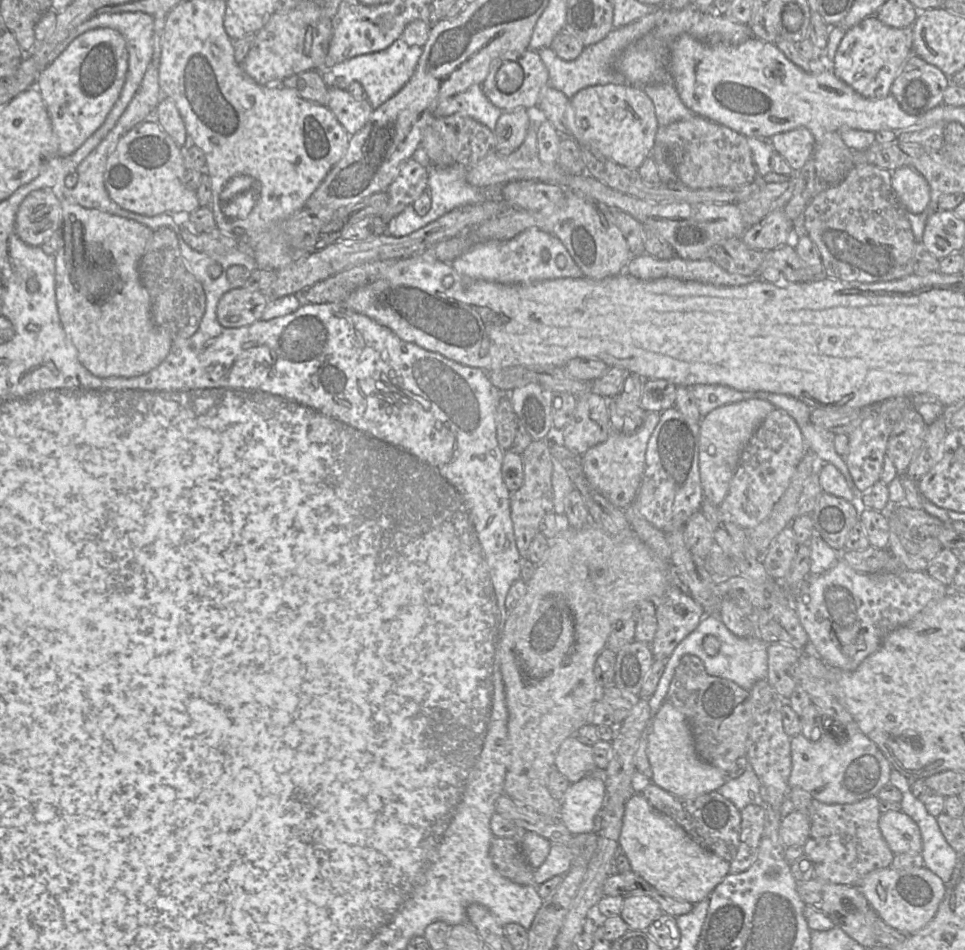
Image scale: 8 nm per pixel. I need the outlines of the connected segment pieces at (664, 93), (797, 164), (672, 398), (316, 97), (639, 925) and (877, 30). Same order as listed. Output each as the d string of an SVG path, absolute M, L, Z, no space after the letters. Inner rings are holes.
M671 77L659 84L644 85L642 90L654 104L659 126L665 126L694 115L680 99Z
M805 127L781 132L771 137L774 151L782 155L793 170L799 170L813 157L815 138Z
M646 379L643 382L641 406L647 411L662 413L675 406L677 386L665 379Z
M307 70L291 75L279 83L295 90L302 98L327 107L328 87L318 70Z
M627 896L619 916L629 930L647 931L662 913L660 905L648 896Z
M876 15L868 16L848 29L832 62L834 74L860 95L881 99L890 94L894 80L913 54L913 28L893 28L883 24Z

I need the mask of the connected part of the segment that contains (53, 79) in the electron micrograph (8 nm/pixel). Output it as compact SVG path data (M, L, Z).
M97 28L75 38L38 76L35 87L48 111L58 142L58 155L73 154L105 122L119 98L128 69L124 37L111 28Z

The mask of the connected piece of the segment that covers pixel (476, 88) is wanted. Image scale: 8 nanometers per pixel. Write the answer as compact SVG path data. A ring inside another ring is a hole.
M474 84L464 92L446 98L430 111L434 116L465 114L494 131L502 110L493 105L482 91L481 85Z

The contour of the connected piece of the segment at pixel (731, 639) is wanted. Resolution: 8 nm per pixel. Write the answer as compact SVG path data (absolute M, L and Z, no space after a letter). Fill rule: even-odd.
M707 614L704 616L697 628L686 636L674 649L666 661L664 672L659 680L655 692L648 699L650 716L654 717L662 703L666 700L666 695L672 681L675 669L680 659L684 655L695 655L703 663L706 672L710 676L721 677L735 682L741 688L749 691L759 680L767 680L768 656L767 646L759 635L742 638L730 632L718 614ZM713 635L720 642L719 652L715 656L708 656L703 649L703 640L706 636Z

